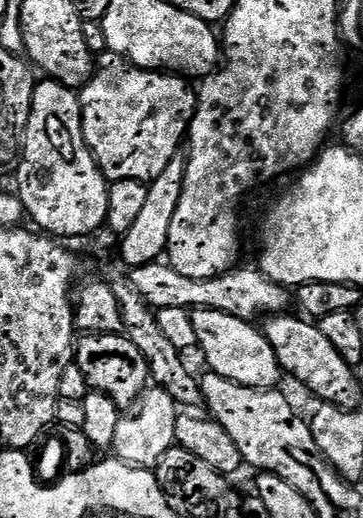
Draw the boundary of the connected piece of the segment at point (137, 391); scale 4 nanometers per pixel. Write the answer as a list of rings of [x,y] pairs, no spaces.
[[[125,333],[82,334],[76,342],[76,365],[84,372],[87,387],[108,395],[123,412],[129,411],[141,399],[152,382],[148,364],[144,356],[140,356],[140,348],[136,348]]]

